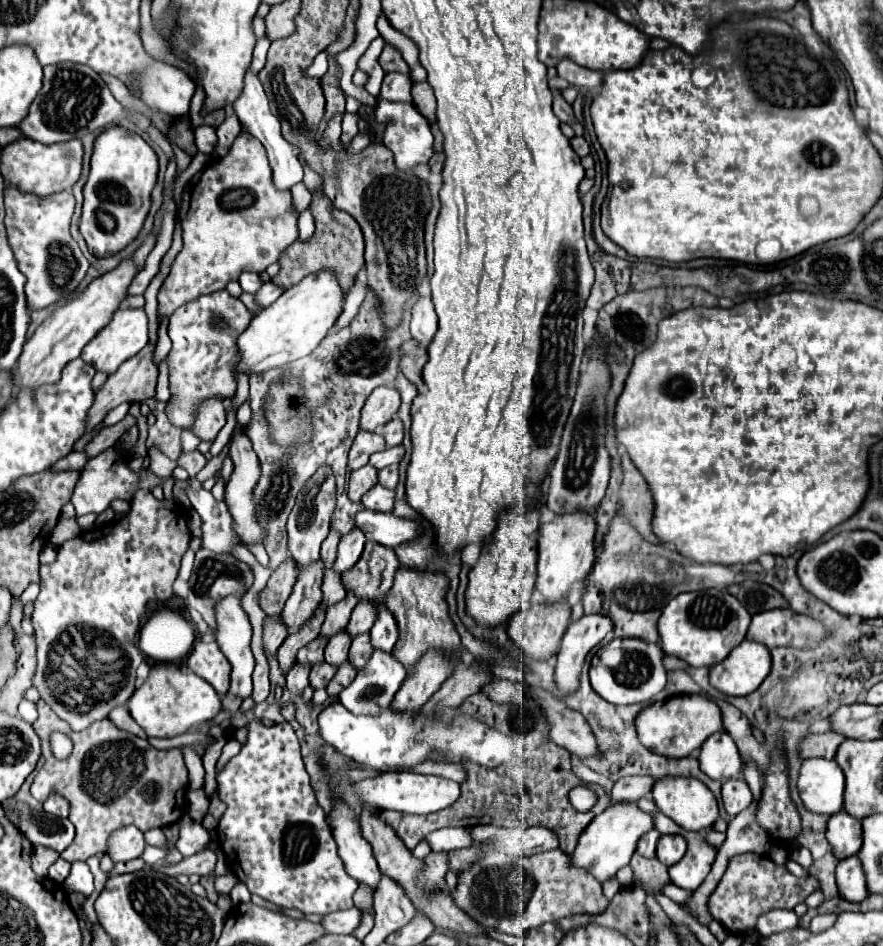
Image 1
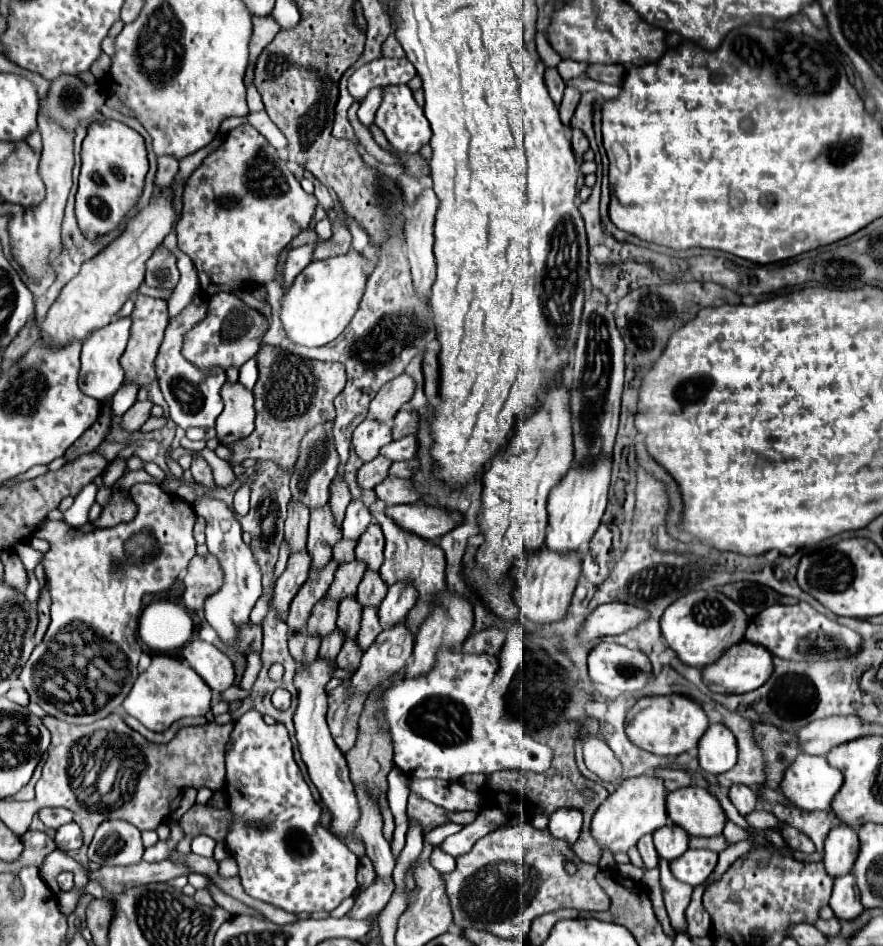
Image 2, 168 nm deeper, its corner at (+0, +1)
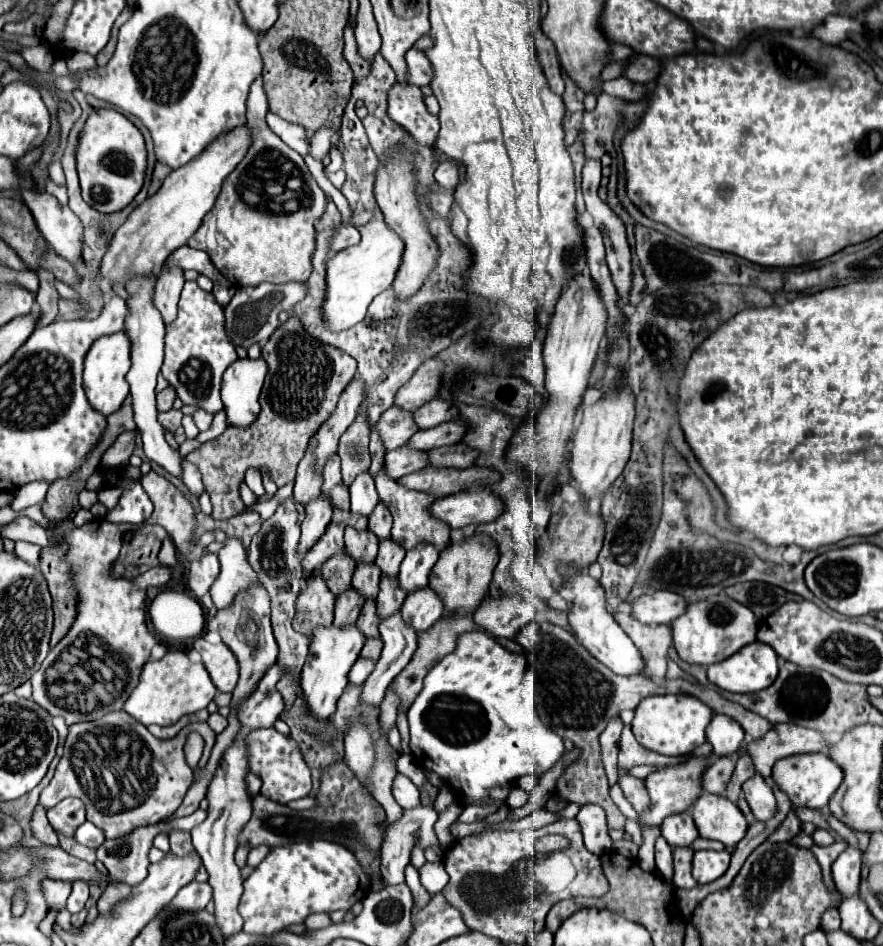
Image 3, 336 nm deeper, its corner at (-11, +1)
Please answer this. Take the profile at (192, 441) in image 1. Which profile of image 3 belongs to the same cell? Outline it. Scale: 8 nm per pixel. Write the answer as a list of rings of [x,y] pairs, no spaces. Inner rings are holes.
[[[184,461],[184,475],[182,475],[182,481],[184,485],[190,489],[192,495],[200,497],[204,493],[204,485],[202,485],[202,479],[200,479],[200,471],[196,469],[196,465],[192,463],[186,463]]]

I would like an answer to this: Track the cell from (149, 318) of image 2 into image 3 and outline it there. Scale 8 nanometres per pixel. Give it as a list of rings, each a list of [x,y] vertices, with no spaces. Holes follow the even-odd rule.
[[[162,267],[162,275],[156,281],[154,305],[160,311],[164,323],[172,323],[172,319],[176,319],[176,307],[184,281],[184,271],[180,267]]]

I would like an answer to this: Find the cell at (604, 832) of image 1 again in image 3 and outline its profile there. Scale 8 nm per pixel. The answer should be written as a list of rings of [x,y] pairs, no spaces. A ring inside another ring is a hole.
[[[692,755],[684,763],[668,765],[650,773],[646,777],[646,789],[650,793],[650,807],[640,815],[640,821],[646,825],[660,825],[664,817],[688,811],[692,807],[692,801],[696,801],[696,797],[702,795],[702,775],[704,775],[706,765],[708,765],[708,755],[704,757]]]

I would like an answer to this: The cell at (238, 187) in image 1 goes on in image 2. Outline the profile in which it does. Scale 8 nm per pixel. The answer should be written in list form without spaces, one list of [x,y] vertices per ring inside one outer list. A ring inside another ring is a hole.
[[[239,125],[229,131],[223,145],[209,153],[203,165],[189,177],[183,193],[183,217],[177,223],[179,249],[191,257],[199,285],[205,295],[217,291],[245,289],[253,283],[263,285],[275,277],[275,265],[279,253],[297,237],[315,213],[317,199],[305,193],[295,175],[285,167],[285,161],[277,157],[275,147],[251,125]]]

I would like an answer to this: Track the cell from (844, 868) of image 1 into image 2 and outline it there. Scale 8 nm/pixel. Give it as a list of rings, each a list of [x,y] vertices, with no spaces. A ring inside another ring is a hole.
[[[851,873],[841,875],[835,879],[835,887],[833,887],[833,895],[831,895],[831,909],[835,913],[835,917],[839,919],[855,919],[861,911],[861,897],[859,891],[855,889],[855,877]]]

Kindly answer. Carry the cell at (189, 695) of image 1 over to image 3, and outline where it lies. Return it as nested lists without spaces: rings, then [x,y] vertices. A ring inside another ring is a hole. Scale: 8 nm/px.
[[[172,649],[158,661],[146,661],[136,689],[130,693],[128,701],[124,703],[124,711],[146,727],[152,723],[172,725],[182,715],[204,709],[214,699],[214,693],[216,687],[210,681],[210,675],[202,667],[202,663],[192,663],[184,651]]]

